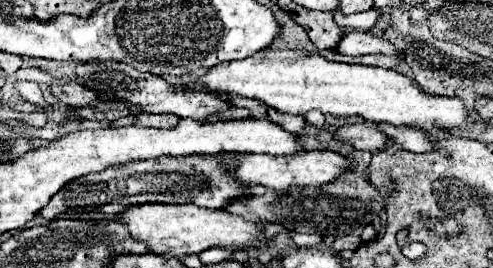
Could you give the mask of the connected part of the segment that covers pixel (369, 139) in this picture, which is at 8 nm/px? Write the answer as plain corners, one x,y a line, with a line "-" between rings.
369,122
343,126
335,132
335,138
341,142
349,142
357,150
369,150
371,154
389,146
389,136
383,134
377,126
369,126

